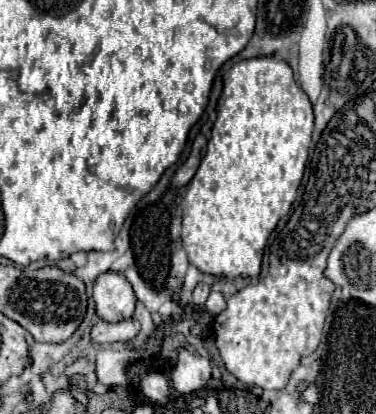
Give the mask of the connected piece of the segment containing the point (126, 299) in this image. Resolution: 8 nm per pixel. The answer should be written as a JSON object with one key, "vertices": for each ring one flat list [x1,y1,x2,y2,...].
{"vertices":[[106,272,100,274,94,284,94,302,96,314,104,322,120,322,134,316,136,296,122,274]]}

